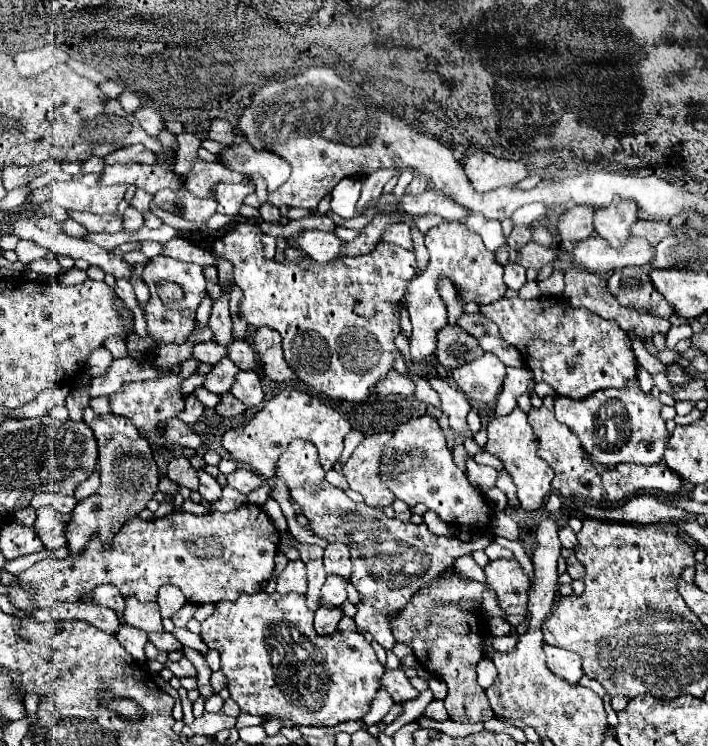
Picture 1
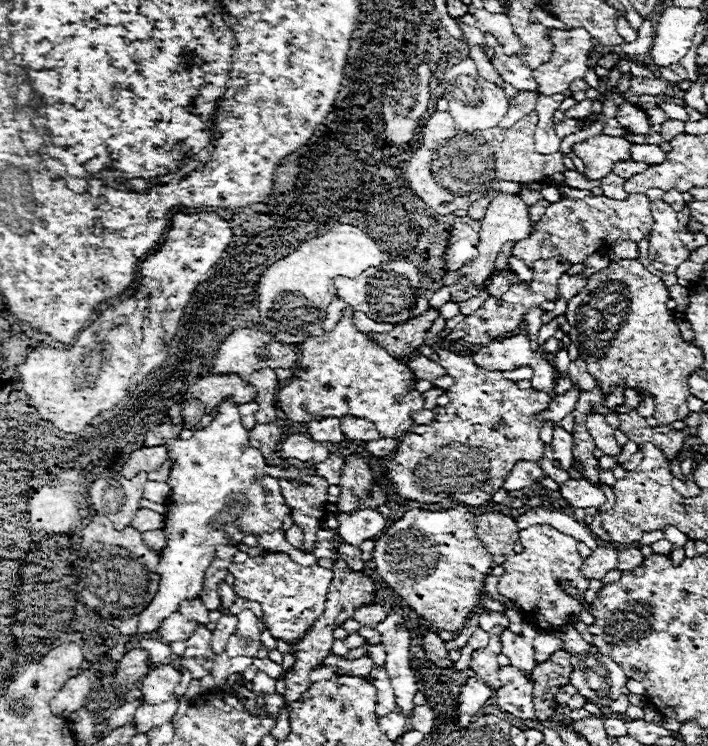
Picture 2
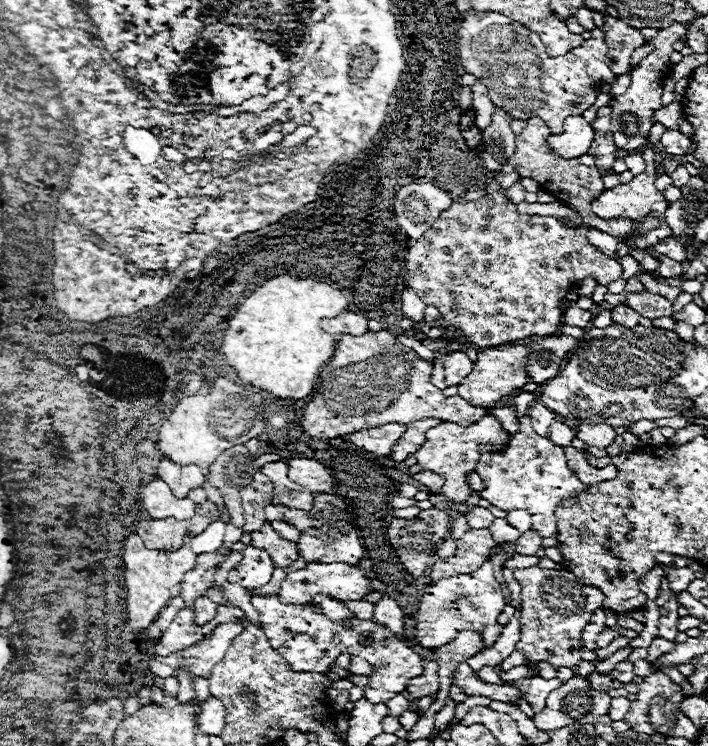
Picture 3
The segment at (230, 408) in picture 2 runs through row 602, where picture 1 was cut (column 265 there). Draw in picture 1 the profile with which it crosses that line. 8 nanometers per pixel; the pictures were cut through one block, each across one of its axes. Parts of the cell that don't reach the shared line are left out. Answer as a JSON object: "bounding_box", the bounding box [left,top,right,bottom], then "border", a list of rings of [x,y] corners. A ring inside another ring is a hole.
{"bounding_box":[218,142,292,190],"border":[[[248,142],[232,144],[218,156],[218,160],[226,168],[236,170],[240,174],[260,174],[268,182],[268,190],[276,190],[280,184],[288,180],[292,172],[290,164],[282,156],[276,156],[268,150],[254,150]]]}

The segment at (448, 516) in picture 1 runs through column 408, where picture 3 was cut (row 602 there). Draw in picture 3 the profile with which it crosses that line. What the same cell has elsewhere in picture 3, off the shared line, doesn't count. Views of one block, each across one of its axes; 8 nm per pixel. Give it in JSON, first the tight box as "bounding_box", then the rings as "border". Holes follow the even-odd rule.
{"bounding_box":[416,560,506,648],"border":[[[486,560],[474,574],[442,578],[422,590],[420,608],[416,612],[416,642],[424,648],[440,648],[450,644],[458,632],[476,630],[482,634],[482,648],[490,648],[502,634],[504,626],[498,624],[498,616],[502,614],[504,606],[506,600],[500,584],[494,580],[494,566],[490,560]]]}

